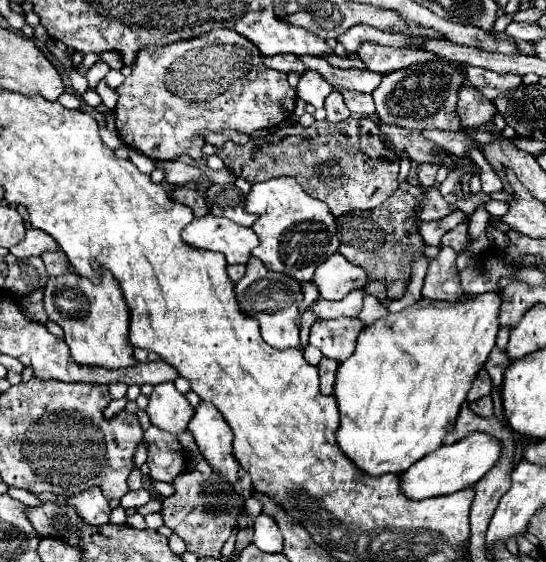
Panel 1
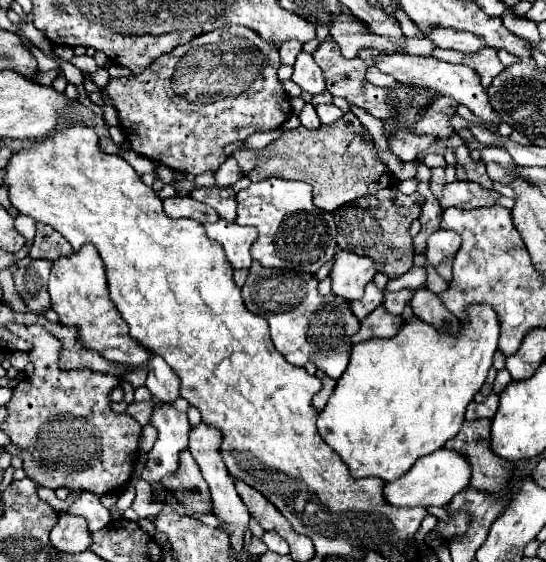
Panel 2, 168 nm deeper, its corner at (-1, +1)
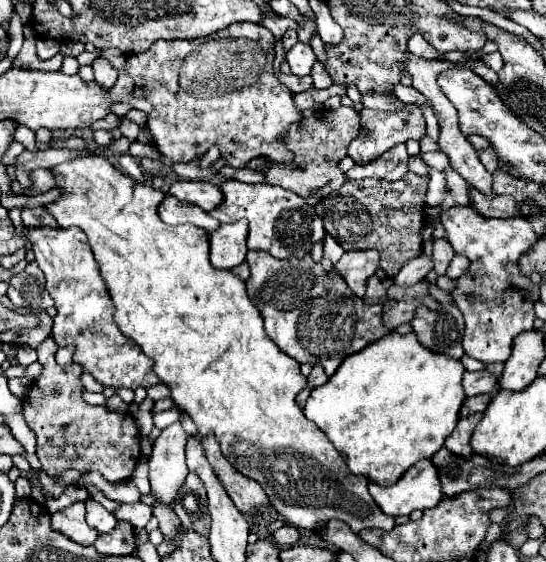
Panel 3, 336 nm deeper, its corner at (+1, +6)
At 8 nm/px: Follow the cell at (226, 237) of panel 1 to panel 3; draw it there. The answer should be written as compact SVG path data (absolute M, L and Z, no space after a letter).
M240 219L234 223L220 225L210 233L210 263L216 269L232 269L246 259L246 237L248 221Z

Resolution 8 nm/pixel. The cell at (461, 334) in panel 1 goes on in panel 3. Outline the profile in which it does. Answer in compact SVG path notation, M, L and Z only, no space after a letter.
M394 331L388 337L370 343L360 353L346 357L326 385L316 387L310 393L302 411L336 445L352 473L364 475L370 481L388 487L394 485L414 463L430 459L432 453L444 445L450 431L454 431L458 411L466 399L462 389L464 371L466 369L460 361L452 361L422 347L414 333L400 335Z

